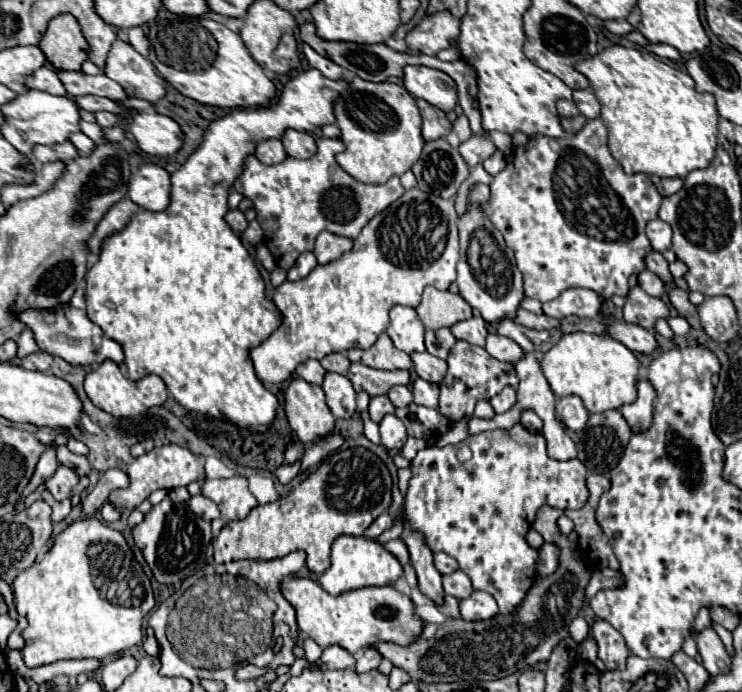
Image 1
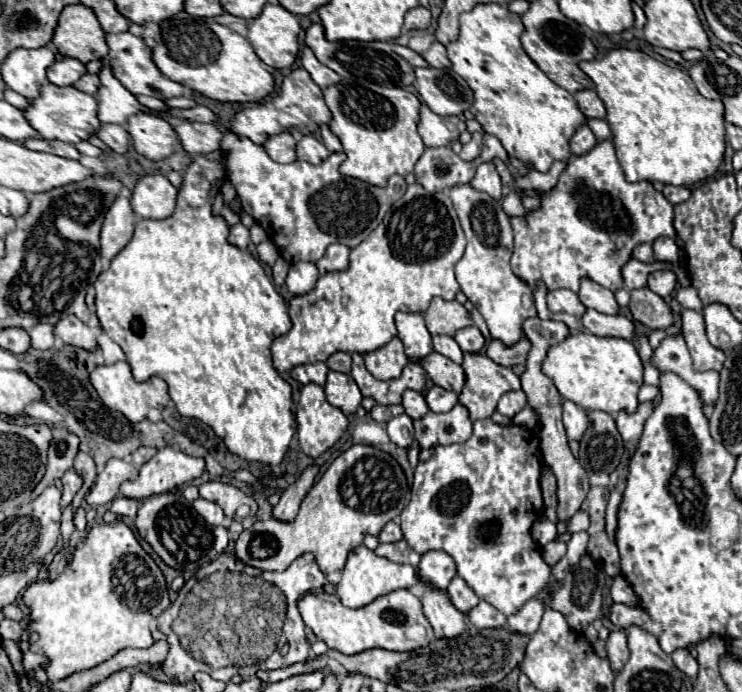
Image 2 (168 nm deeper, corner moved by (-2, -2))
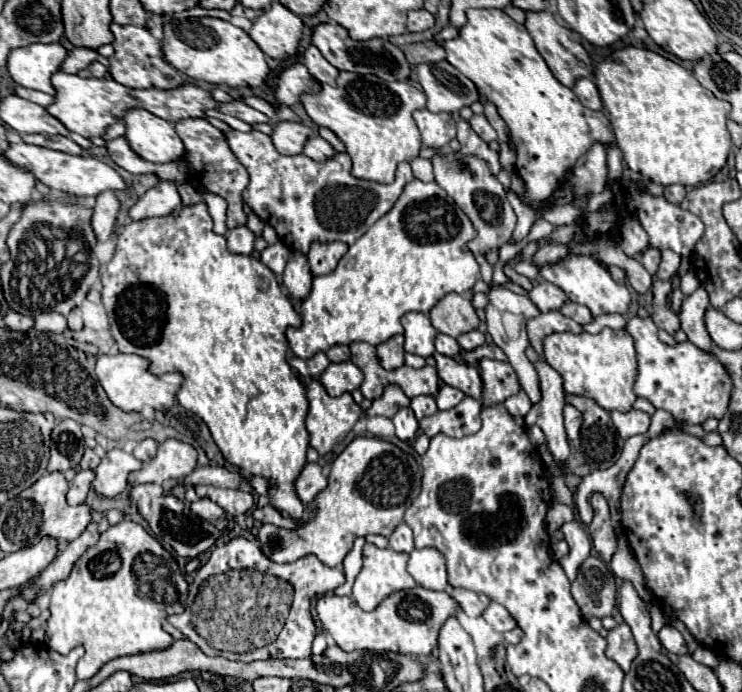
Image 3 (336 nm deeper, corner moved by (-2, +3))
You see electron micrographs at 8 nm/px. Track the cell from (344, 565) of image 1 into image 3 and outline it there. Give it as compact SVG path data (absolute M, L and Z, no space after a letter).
M365 543L365 547L363 547L363 569L353 583L353 599L357 601L357 605L365 611L373 611L391 593L413 589L415 581L407 573L407 559L409 559L409 555L401 555L393 549L379 549L373 543Z

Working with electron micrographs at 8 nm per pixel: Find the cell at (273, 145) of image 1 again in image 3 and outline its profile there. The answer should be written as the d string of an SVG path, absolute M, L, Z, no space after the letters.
M281 121L273 127L273 145L281 155L297 155L303 153L305 141L311 137L311 129L293 123L293 121Z

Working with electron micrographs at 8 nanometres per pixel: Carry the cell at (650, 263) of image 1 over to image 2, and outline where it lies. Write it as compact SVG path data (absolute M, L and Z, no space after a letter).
M641 244L633 250L633 258L637 258L639 262L645 262L645 264L653 264L655 262L655 256L653 256L653 248L651 244Z

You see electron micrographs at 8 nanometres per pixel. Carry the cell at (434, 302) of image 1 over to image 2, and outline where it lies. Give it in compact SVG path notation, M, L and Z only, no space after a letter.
M433 298L429 308L423 312L423 316L425 316L425 326L431 334L455 336L457 330L465 326L473 326L471 314L457 300L447 302L443 298Z

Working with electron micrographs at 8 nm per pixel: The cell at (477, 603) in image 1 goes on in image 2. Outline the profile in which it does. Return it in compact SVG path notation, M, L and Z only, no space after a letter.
M479 600L479 604L467 612L467 618L477 628L499 628L499 626L507 624L507 616L501 614L497 608L493 608L485 600Z

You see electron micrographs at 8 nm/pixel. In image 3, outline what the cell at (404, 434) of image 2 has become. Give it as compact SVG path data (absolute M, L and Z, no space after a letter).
M401 407L393 417L393 425L395 425L397 437L401 441L413 441L419 431L419 423L417 423L411 407Z

